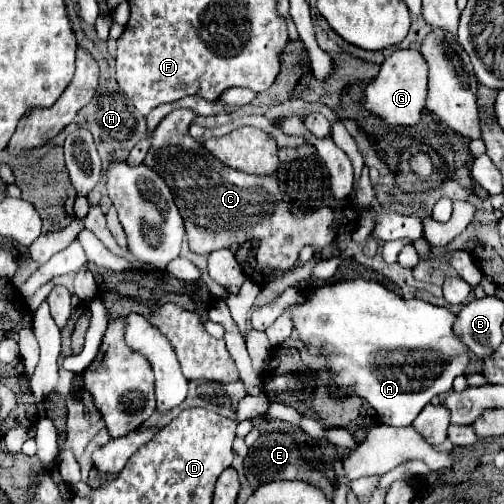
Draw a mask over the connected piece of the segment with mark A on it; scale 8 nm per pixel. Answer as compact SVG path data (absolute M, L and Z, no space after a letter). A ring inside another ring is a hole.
M341 281L315 289L309 297L299 297L299 309L295 311L295 329L311 353L323 353L329 357L329 369L335 375L335 385L341 387L343 395L357 393L377 411L385 425L405 427L411 425L419 411L439 393L451 391L451 383L457 375L465 375L471 359L469 349L453 331L457 319L445 307L431 305L421 299L405 301L399 295L387 291L383 285L373 281Z

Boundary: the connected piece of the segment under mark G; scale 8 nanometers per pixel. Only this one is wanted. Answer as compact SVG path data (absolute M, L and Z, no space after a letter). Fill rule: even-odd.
M397 49L383 61L379 75L367 85L363 105L391 125L417 125L421 111L425 109L425 91L427 63L423 55L415 49Z

